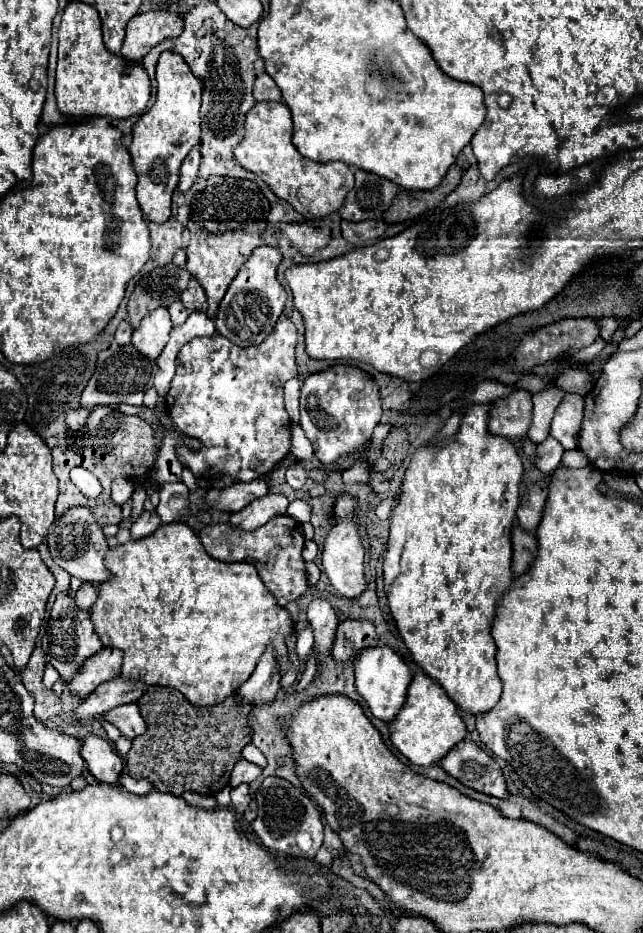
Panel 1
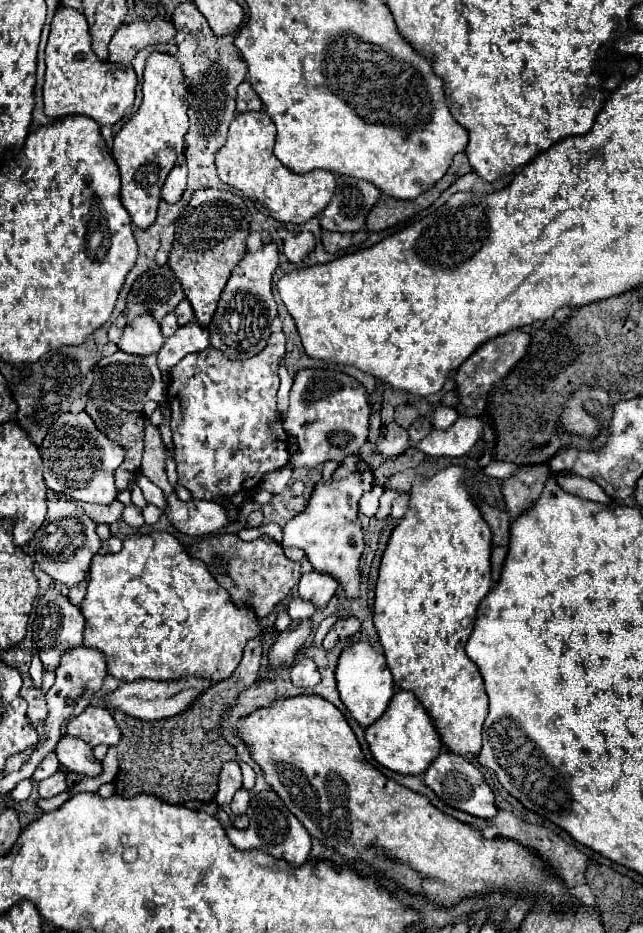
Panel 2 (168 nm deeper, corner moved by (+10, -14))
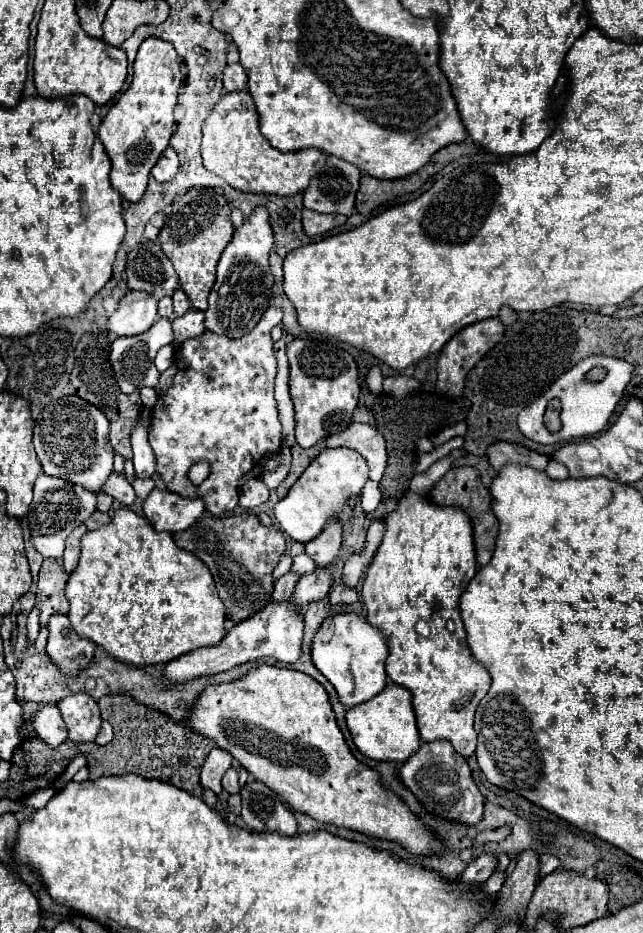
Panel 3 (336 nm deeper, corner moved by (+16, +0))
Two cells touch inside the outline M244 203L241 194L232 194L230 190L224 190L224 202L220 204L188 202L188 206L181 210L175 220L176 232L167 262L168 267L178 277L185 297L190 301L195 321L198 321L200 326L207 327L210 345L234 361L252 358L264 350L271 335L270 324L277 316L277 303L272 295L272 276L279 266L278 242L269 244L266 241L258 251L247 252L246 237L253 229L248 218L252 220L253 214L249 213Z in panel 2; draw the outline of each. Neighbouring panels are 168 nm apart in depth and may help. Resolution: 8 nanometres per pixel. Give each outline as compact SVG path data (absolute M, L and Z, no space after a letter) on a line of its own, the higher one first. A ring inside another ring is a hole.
M224 190L224 202L220 204L192 204L184 207L175 220L174 241L167 265L182 285L185 297L194 310L195 321L208 327L232 270L247 253L246 237L253 225L241 194Z
M266 241L261 249L255 252L248 251L244 258L238 262L238 265L231 272L216 311L211 318L210 325L207 327L210 345L223 352L230 360L242 361L252 358L252 356L264 350L268 343L268 338L271 335L270 324L272 324L272 321L277 316L277 303L272 295L272 276L274 276L279 266L279 249L277 245L278 242L276 241L274 241L274 244L269 244Z

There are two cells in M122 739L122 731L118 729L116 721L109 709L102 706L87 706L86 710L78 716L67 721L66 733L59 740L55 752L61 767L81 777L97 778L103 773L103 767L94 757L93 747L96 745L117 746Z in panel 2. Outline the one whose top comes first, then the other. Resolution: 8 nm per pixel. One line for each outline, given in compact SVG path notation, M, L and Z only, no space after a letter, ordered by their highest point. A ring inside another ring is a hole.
M103 705L87 706L82 714L73 716L70 721L67 721L65 735L79 738L90 747L117 746L122 739L122 731L118 729L109 709Z
M62 735L55 752L61 767L81 777L97 778L103 773L103 767L94 757L93 747L79 738Z

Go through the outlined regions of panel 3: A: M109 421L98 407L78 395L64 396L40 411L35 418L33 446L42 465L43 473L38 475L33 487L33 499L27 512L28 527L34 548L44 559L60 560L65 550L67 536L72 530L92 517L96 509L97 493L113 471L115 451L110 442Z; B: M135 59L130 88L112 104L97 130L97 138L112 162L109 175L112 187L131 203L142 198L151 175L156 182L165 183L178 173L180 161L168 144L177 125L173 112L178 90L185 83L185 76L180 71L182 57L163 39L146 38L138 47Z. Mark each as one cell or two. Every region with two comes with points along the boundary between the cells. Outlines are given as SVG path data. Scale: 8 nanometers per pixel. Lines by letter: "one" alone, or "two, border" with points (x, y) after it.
A: two, border (43, 473), (80, 484), (85, 489), (96, 493)
B: two, border (167, 147), (161, 152), (151, 167), (151, 174)

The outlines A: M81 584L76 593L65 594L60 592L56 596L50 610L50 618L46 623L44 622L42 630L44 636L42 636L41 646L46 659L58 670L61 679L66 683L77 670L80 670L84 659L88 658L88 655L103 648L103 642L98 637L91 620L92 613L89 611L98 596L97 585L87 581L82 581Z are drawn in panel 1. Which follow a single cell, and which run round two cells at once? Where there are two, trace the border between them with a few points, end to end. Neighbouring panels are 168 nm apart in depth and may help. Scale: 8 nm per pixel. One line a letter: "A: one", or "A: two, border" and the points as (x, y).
A: two, border (72, 593), (75, 603), (81, 609), (88, 611)

